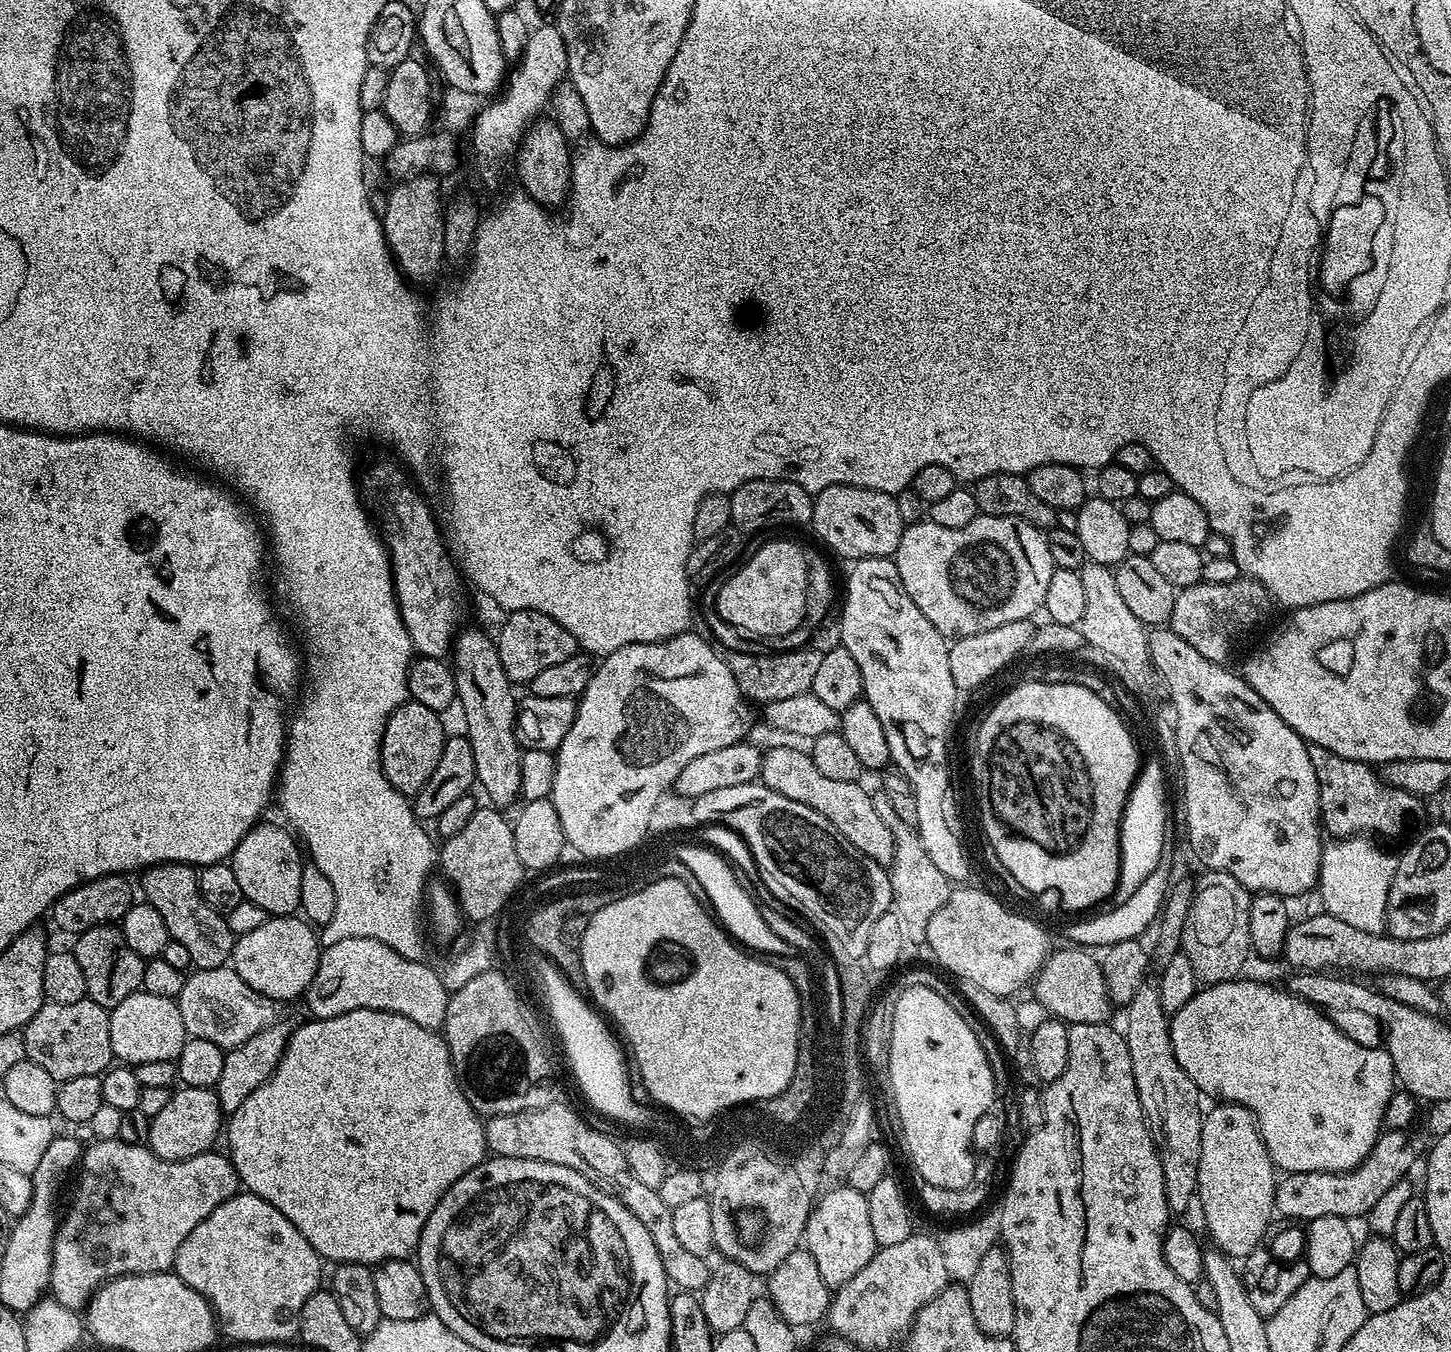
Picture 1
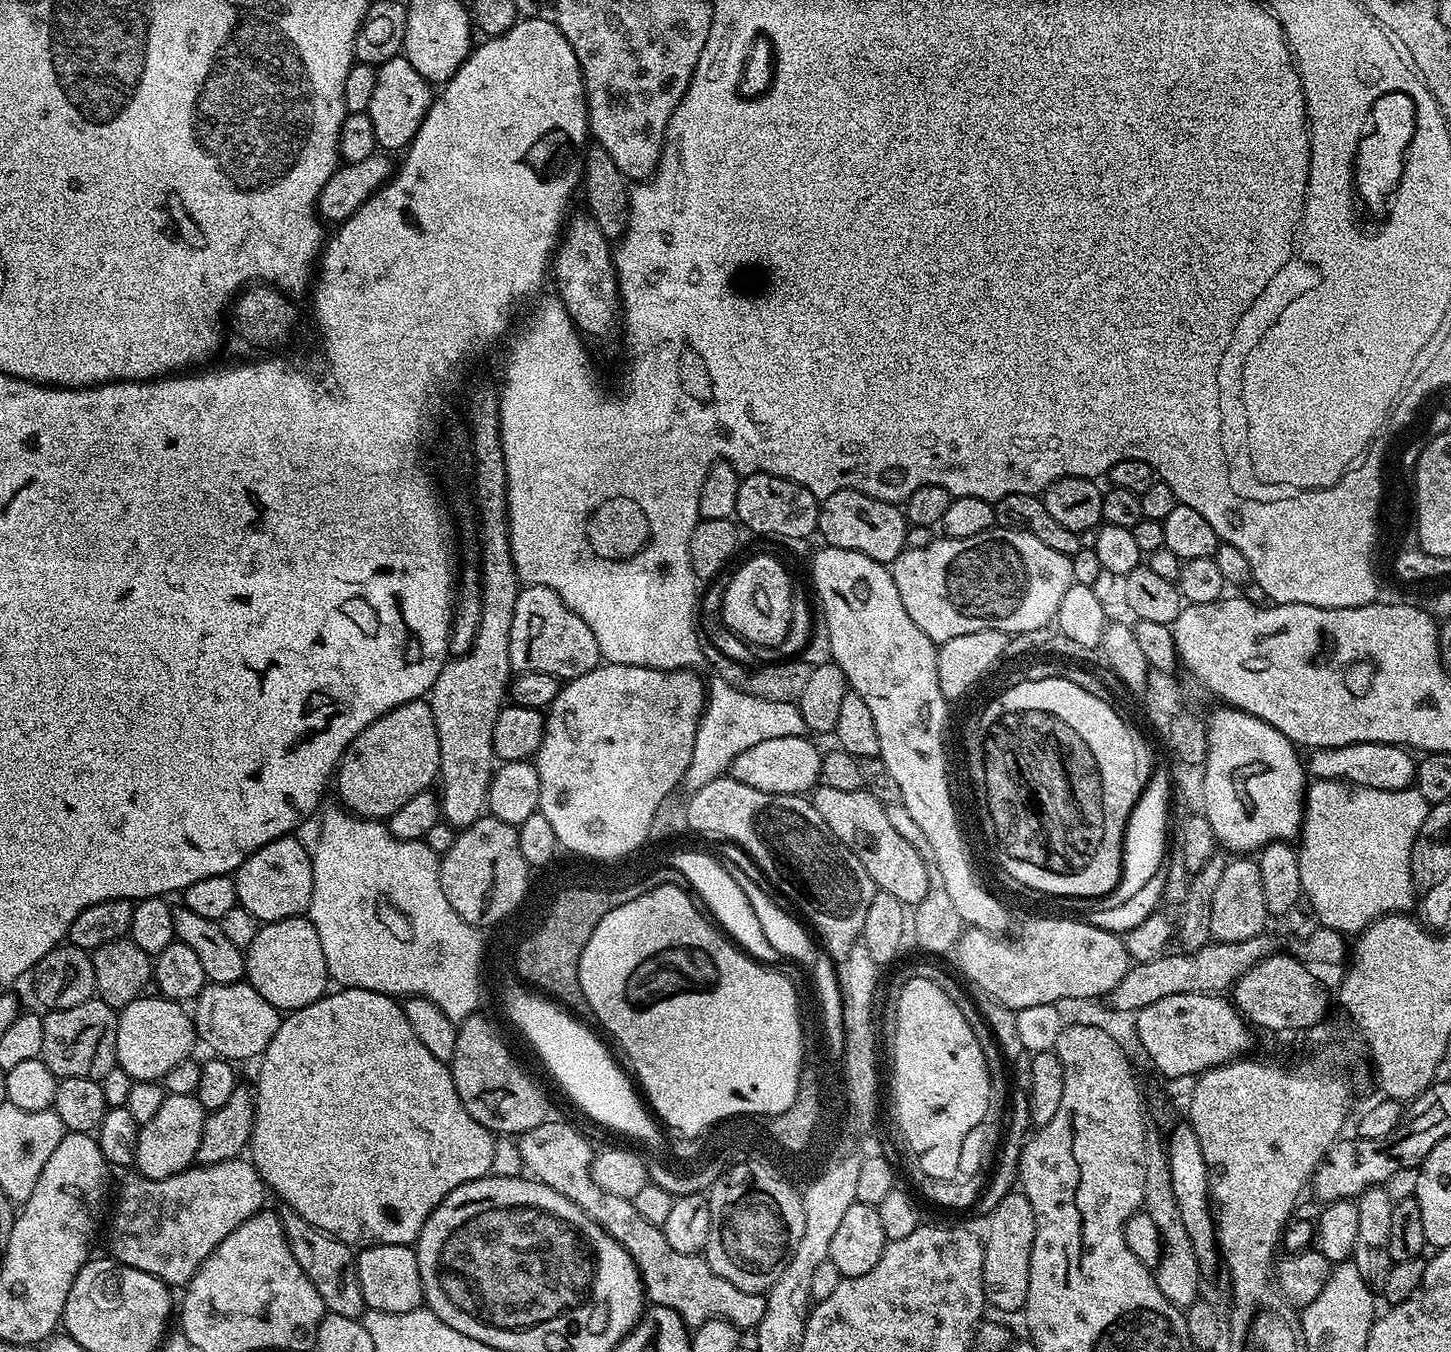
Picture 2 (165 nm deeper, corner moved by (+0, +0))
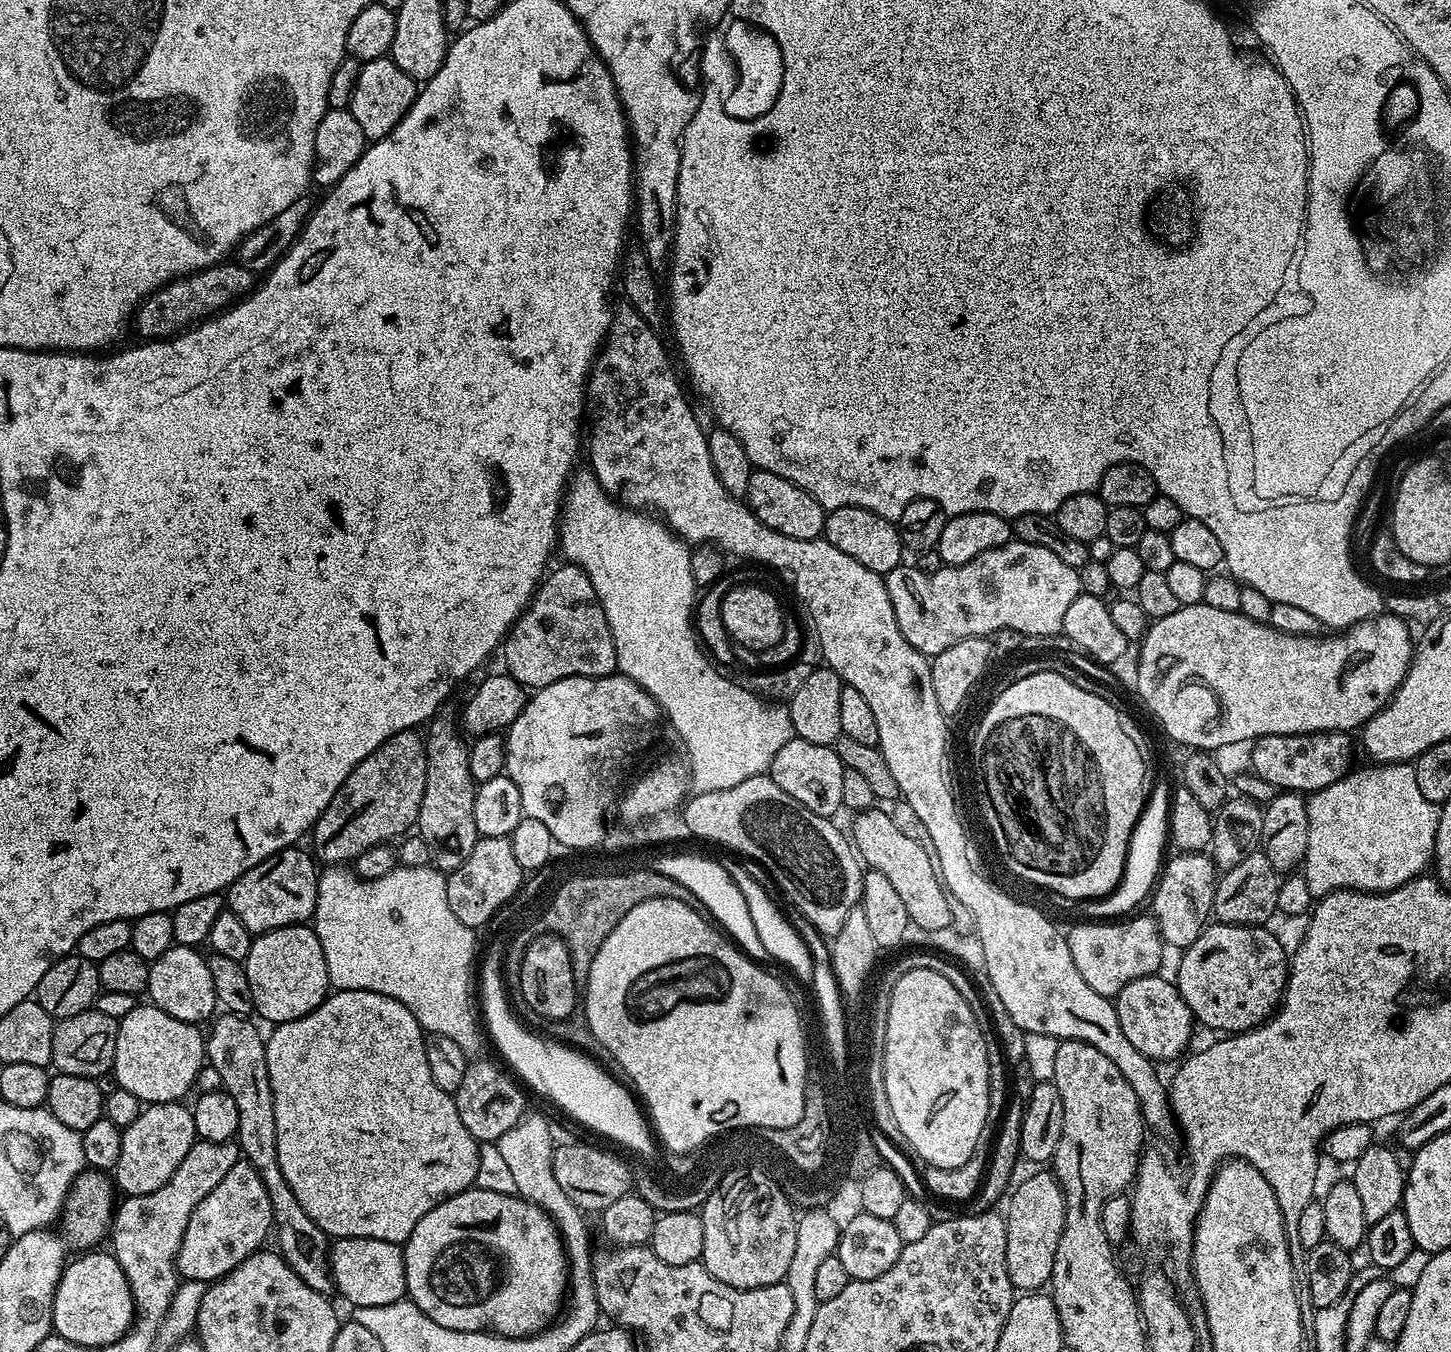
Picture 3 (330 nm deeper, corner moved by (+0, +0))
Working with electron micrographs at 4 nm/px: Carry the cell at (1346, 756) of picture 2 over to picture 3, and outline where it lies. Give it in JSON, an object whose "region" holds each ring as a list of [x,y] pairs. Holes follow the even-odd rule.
{"region":[[[1307,732],[1262,736],[1251,745],[1252,768],[1266,783],[1273,784],[1273,789],[1311,794],[1338,782],[1353,771],[1352,740],[1354,744],[1352,732]]]}

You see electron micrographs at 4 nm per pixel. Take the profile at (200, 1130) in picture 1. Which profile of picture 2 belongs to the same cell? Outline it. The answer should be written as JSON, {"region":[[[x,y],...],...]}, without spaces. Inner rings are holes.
{"region":[[[165,1095],[158,1114],[150,1122],[140,1125],[135,1171],[146,1178],[161,1180],[170,1178],[196,1164],[198,1142],[202,1142],[202,1126],[205,1118],[202,1102],[194,1096]]]}

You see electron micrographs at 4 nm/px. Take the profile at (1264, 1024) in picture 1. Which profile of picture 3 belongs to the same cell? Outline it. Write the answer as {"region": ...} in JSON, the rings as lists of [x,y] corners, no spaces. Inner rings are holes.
{"region":[[[1153,974],[1134,978],[1134,982],[1126,982],[1126,986],[1122,986],[1114,998],[1122,1034],[1126,1034],[1134,1050],[1153,1062],[1172,1060],[1180,1055],[1183,1057],[1189,1051],[1188,1043],[1192,1040],[1192,1024],[1194,1025],[1190,1006],[1186,1006],[1175,983],[1171,979],[1163,980],[1162,977],[1163,975]]]}

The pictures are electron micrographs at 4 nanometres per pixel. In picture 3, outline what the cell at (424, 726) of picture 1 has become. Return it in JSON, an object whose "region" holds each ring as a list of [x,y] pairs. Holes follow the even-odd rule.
{"region":[[[413,730],[394,734],[386,742],[382,742],[382,746],[378,746],[378,750],[374,750],[374,754],[362,758],[362,762],[358,762],[358,766],[352,771],[350,778],[346,778],[346,782],[342,782],[338,794],[334,794],[334,798],[330,798],[330,806],[326,806],[324,813],[316,819],[316,825],[310,833],[313,848],[311,851],[314,853],[315,859],[324,866],[344,866],[355,861],[356,857],[374,846],[403,837],[411,829],[408,827],[411,824],[413,827],[420,818],[422,794],[426,790],[427,757],[425,737],[419,731]]]}

